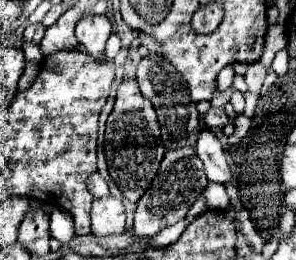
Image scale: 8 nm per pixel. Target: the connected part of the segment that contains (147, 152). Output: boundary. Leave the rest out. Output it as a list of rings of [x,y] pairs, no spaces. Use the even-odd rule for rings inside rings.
[[[135,80],[121,82],[117,90],[115,108],[107,118],[105,130],[105,158],[109,164],[109,174],[129,202],[137,202],[141,194],[151,186],[159,164],[163,160],[163,142],[159,138],[159,122],[151,102],[147,102]]]

